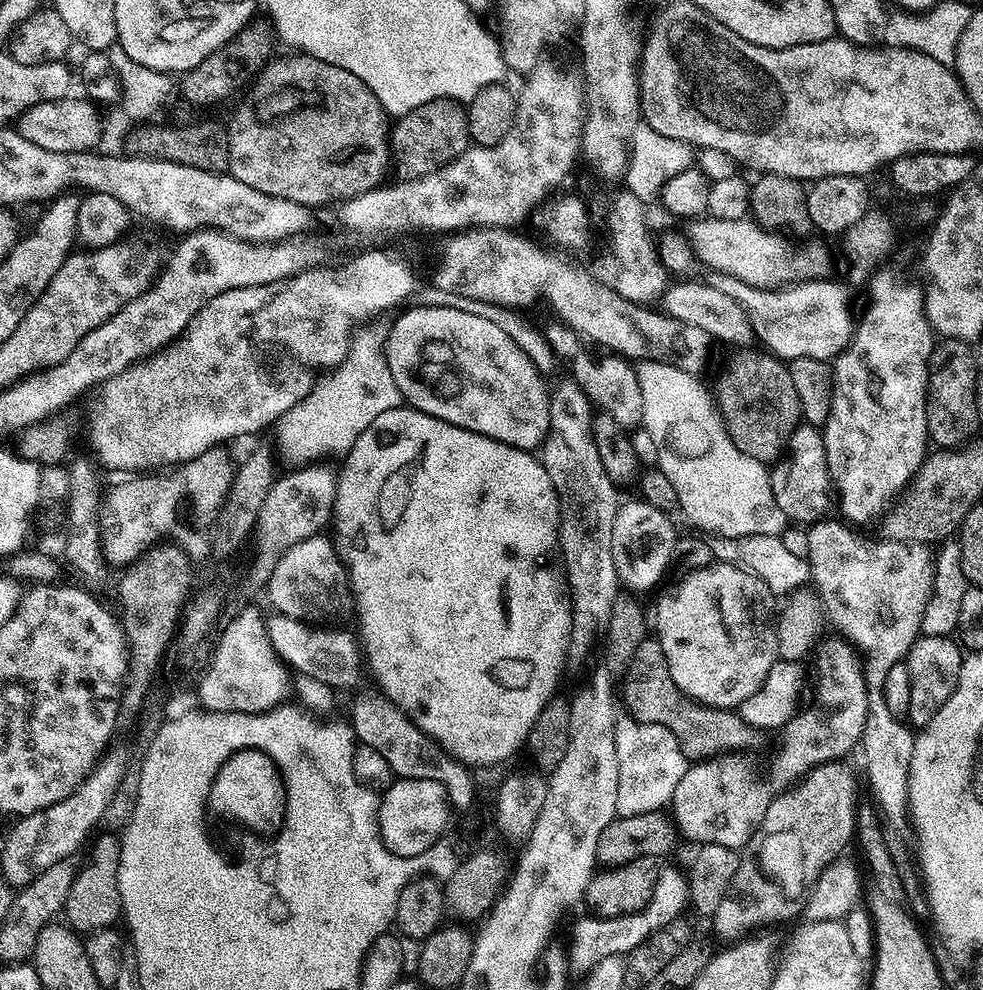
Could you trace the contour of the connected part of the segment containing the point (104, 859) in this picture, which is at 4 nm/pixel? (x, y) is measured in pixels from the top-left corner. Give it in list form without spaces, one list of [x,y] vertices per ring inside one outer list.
[[[102,834],[87,857],[83,870],[74,878],[70,894],[64,903],[63,919],[69,928],[80,934],[100,932],[111,928],[121,919],[120,891],[118,890],[118,866],[120,865],[120,840],[112,834]]]

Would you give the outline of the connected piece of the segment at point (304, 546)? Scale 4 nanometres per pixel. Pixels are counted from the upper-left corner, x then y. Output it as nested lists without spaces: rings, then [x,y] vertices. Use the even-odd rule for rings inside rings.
[[[322,534],[311,536],[296,543],[279,560],[268,579],[266,594],[277,613],[308,623],[312,618],[326,618],[344,608],[346,595],[351,593],[349,583],[342,582],[345,575],[347,569],[333,541]]]

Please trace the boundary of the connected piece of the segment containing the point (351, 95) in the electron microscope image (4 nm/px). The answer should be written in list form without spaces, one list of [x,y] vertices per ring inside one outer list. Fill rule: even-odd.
[[[288,54],[281,60],[277,58],[269,59],[268,63],[260,69],[260,75],[255,77],[251,85],[252,97],[248,104],[240,104],[236,108],[236,113],[232,116],[232,121],[227,121],[228,130],[228,149],[230,150],[230,162],[228,163],[228,172],[240,182],[254,187],[255,190],[262,191],[263,194],[270,194],[274,198],[286,198],[292,202],[317,206],[316,204],[332,204],[354,199],[355,196],[368,192],[372,188],[377,188],[385,183],[384,175],[388,172],[388,158],[390,162],[390,117],[384,111],[382,102],[358,78],[358,74],[350,74],[350,70],[342,70],[342,66],[334,66],[330,62],[322,62],[313,56],[303,54]]]

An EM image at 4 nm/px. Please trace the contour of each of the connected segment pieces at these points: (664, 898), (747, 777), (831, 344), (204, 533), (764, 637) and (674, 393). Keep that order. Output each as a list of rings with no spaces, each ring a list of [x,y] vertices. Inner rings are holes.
[[[663,867],[655,884],[654,894],[651,895],[651,902],[641,911],[636,911],[632,915],[610,917],[586,914],[573,924],[570,930],[570,944],[566,946],[569,969],[573,973],[586,974],[604,958],[626,956],[647,939],[669,927],[669,923],[676,919],[684,908],[687,909],[688,903],[687,877],[674,868]]]
[[[843,638],[836,640],[825,639],[819,645],[820,657],[816,660],[816,668],[820,671],[820,681],[816,684],[816,701],[812,708],[805,707],[797,711],[796,715],[784,725],[784,745],[780,753],[768,768],[768,777],[759,780],[752,773],[752,768],[743,760],[740,754],[717,754],[707,760],[689,763],[686,771],[682,772],[682,782],[672,795],[670,816],[676,826],[676,831],[681,837],[693,840],[693,845],[717,844],[727,848],[743,849],[748,839],[755,837],[760,831],[762,818],[766,818],[766,810],[775,796],[780,795],[789,786],[808,775],[811,768],[820,764],[831,764],[844,758],[844,755],[861,743],[863,726],[866,724],[867,688],[863,678],[863,666],[857,649]]]
[[[804,278],[779,290],[743,289],[742,303],[752,317],[755,335],[771,355],[785,362],[798,358],[831,361],[848,347],[854,331],[854,316],[852,320],[852,308],[848,305],[849,285],[828,279]]]
[[[217,446],[206,450],[198,458],[188,460],[184,464],[157,471],[155,474],[136,474],[124,478],[121,484],[105,491],[99,505],[99,526],[101,550],[109,565],[122,564],[131,566],[149,549],[157,547],[161,542],[171,541],[177,548],[184,549],[193,561],[207,561],[212,555],[212,532],[220,516],[220,509],[231,489],[234,473],[234,462],[228,457],[229,449]]]
[[[713,562],[706,568],[689,571],[684,577],[685,580],[678,581],[661,594],[656,604],[656,620],[654,616],[654,636],[662,646],[670,678],[674,686],[691,700],[712,708],[739,709],[750,694],[763,686],[778,659],[772,591],[766,582],[739,564]]]
[[[641,360],[635,369],[638,386],[642,390],[642,428],[649,432],[658,446],[658,470],[666,474],[674,490],[678,490],[679,511],[684,512],[685,518],[694,527],[701,528],[701,533],[712,532],[713,537],[754,534],[780,536],[783,528],[789,527],[790,521],[786,514],[782,514],[782,506],[778,506],[774,500],[769,469],[761,460],[750,458],[750,454],[742,454],[742,450],[734,446],[709,385],[707,388],[700,376],[692,376],[686,370],[678,370],[678,366],[657,360]]]

